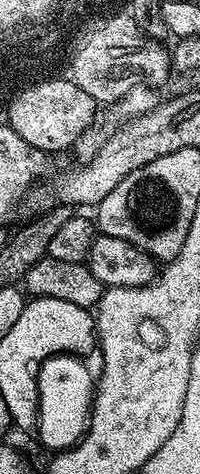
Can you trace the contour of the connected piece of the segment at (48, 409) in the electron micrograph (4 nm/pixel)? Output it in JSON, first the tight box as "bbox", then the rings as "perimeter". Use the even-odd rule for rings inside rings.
{"bbox":[36,355,94,453],"perimeter":[[[52,355],[40,364],[40,373],[36,377],[36,393],[38,406],[36,409],[36,431],[40,435],[40,443],[49,447],[49,452],[59,453],[75,447],[88,430],[88,420],[92,414],[94,398],[94,371],[84,364],[85,360],[79,355]]]}

